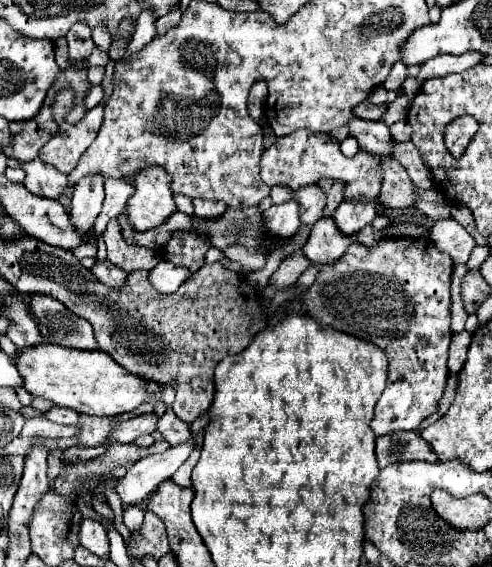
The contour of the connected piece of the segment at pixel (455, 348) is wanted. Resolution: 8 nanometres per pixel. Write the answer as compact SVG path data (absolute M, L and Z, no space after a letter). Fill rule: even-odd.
M467 331L452 335L449 349L449 371L451 373L459 373L463 363L465 363L465 355L468 353L472 335Z

